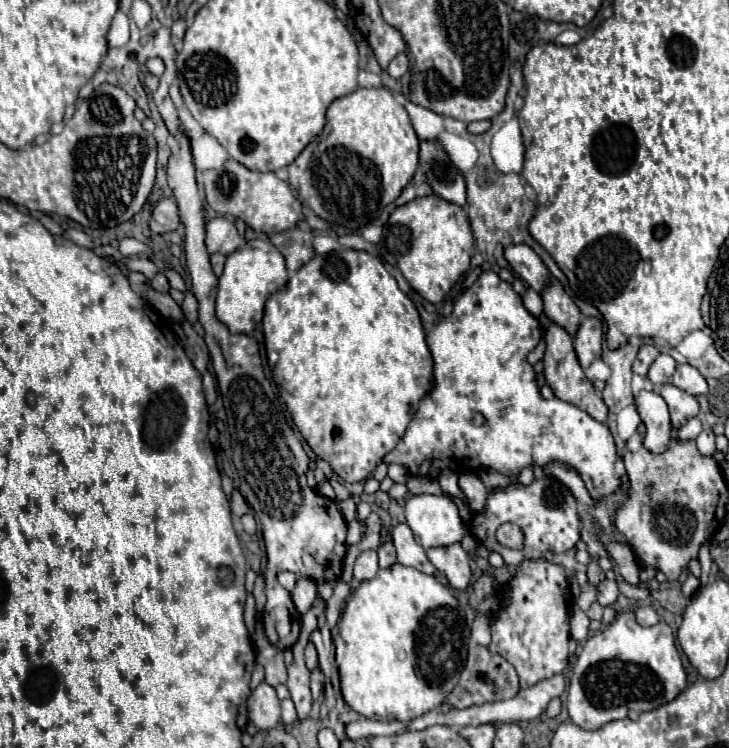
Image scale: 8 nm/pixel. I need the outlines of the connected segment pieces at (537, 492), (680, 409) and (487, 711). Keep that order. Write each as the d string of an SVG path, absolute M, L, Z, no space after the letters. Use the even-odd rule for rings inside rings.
M543 477L535 479L531 485L509 483L503 491L493 491L487 499L485 513L477 513L471 521L473 535L479 543L483 543L489 551L497 551L507 565L519 565L525 559L539 559L545 557L547 551L551 553L565 553L573 549L579 541L579 517L575 507L575 497L567 487L557 483L555 479ZM503 523L517 523L525 535L523 551L509 551L495 539L495 531Z
M665 383L661 385L659 389L659 395L665 399L665 403L669 405L669 413L671 413L671 425L673 427L681 427L685 425L687 419L695 417L699 413L699 403L693 395L685 393L683 389L671 385L671 383Z
M559 673L559 675L553 675L551 679L543 679L539 681L537 685L533 687L527 687L527 689L521 689L515 697L511 699L505 699L505 701L493 701L493 703L483 703L483 705L473 705L473 707L467 707L467 709L455 709L451 707L449 703L443 703L441 707L425 713L419 719L413 719L409 725L407 725L407 731L419 731L419 729L425 729L429 725L449 725L449 727L465 727L465 725L483 725L483 723L511 723L511 721L533 721L537 719L545 709L547 709L547 703L553 699L553 697L559 697L565 689L565 677Z

